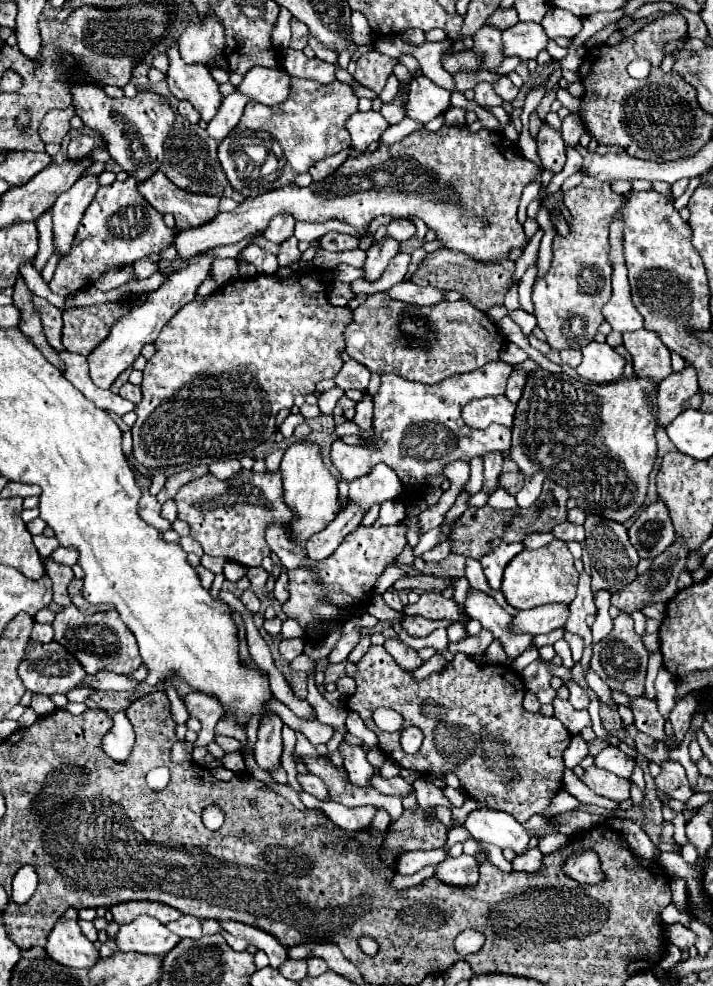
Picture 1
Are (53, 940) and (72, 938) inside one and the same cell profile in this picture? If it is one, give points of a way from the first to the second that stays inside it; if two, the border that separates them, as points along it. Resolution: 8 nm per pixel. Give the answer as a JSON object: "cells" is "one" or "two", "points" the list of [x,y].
{"cells":"one","points":[[63,948]]}

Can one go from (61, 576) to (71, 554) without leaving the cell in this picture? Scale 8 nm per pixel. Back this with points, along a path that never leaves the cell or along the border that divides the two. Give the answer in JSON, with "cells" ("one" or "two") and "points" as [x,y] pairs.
{"cells":"two","points":[[50,558],[52,560],[55,560],[57,563],[62,563],[63,565],[68,565],[69,567],[72,567]]}

